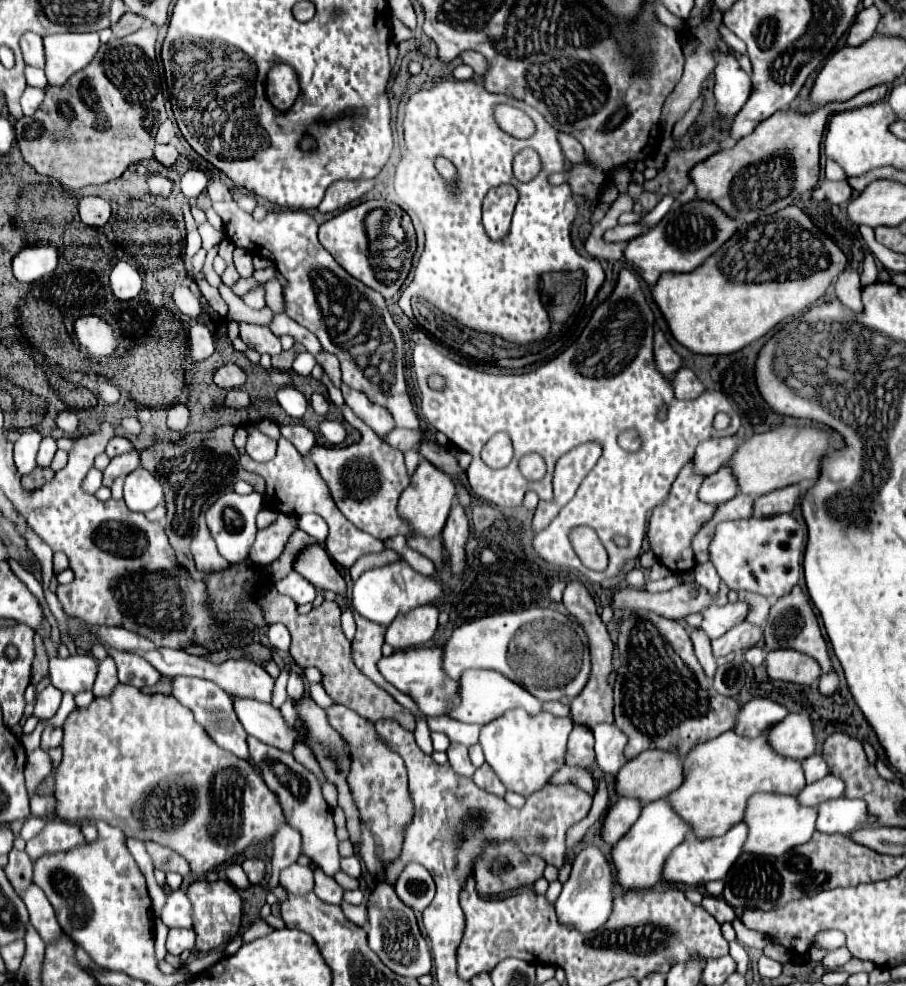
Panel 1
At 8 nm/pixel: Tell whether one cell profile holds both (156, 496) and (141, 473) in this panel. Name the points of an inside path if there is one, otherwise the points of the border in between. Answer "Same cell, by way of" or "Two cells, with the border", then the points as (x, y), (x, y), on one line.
Same cell, by way of (146, 485)

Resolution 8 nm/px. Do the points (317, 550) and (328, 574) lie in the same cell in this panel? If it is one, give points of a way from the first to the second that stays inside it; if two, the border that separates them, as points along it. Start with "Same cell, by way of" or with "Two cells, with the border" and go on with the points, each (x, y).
Same cell, by way of (326, 562)

